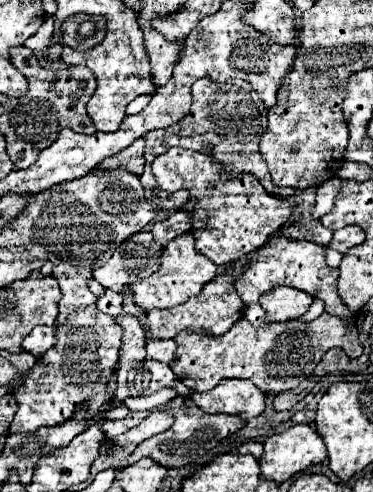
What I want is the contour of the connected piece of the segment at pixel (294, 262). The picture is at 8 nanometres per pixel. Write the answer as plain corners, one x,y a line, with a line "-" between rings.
275,236
267,246
257,248
253,252
253,256
255,256
255,260
245,268
243,276
235,282
235,288
241,296
241,300
245,302
245,306
259,302
259,298
265,292
269,292
277,286
291,286
291,288
311,294
313,298
321,298
325,302
325,310
329,314
335,314
335,316
347,320
347,324
355,322
355,312
351,312
339,300
339,292
337,292
339,272
325,264
325,248
323,246
319,246
315,242
299,242
299,240
287,240
287,238

